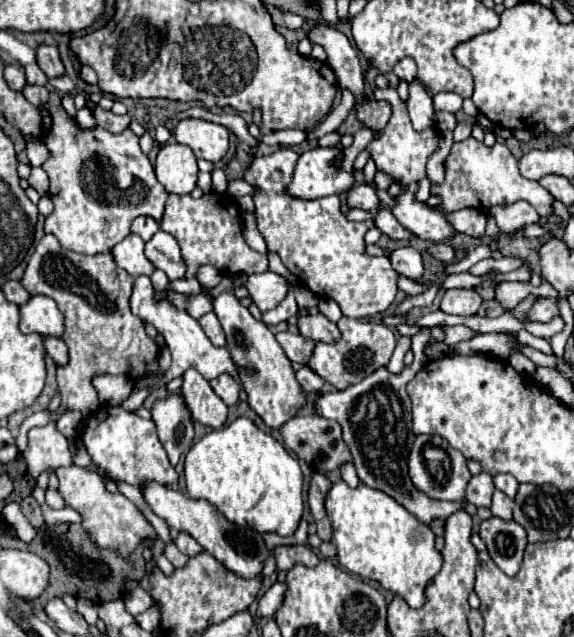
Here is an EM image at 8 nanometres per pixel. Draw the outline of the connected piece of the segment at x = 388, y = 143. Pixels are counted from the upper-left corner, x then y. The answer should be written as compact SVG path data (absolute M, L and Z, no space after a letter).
M379 88L379 100L389 100L391 106L393 106L393 112L395 112L395 130L393 130L393 136L381 136L379 140L373 140L371 136L355 136L353 144L341 152L341 160L343 162L339 166L343 170L347 170L347 172L353 172L353 162L355 162L357 154L367 148L371 152L371 158L377 164L377 170L387 172L393 180L401 180L405 184L423 180L425 178L425 162L435 152L435 148L439 144L439 134L433 128L423 130L421 134L417 134L413 130L413 126L409 122L409 116L407 116L407 106L401 102L401 98L399 98L399 94L397 94L395 88L387 88L387 90Z

